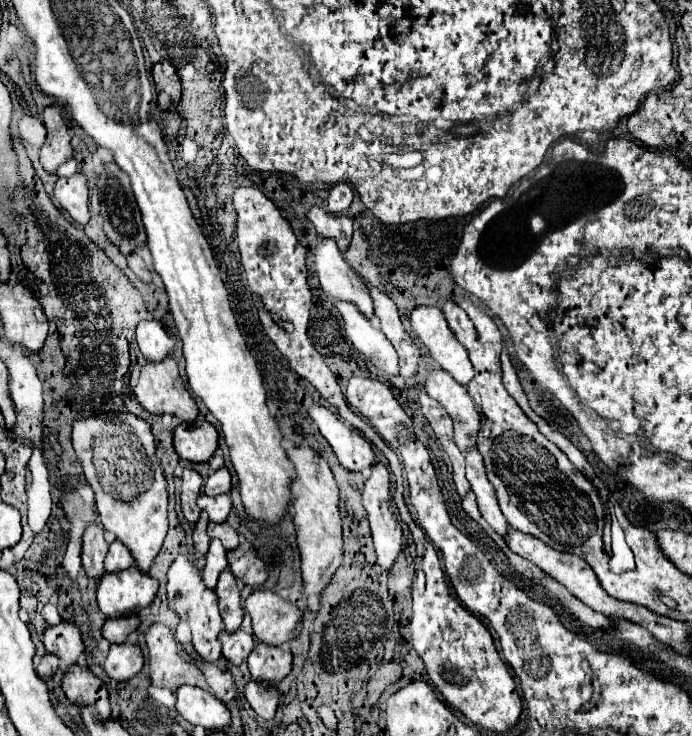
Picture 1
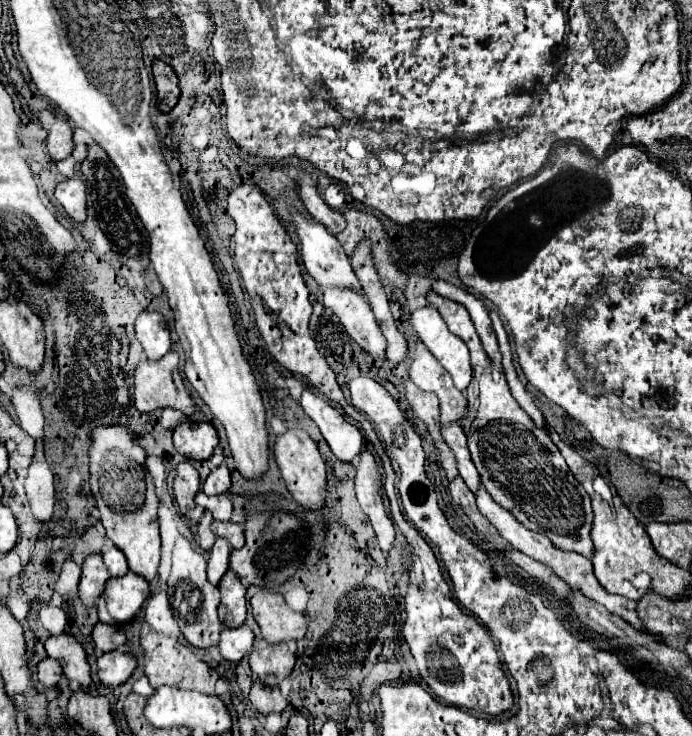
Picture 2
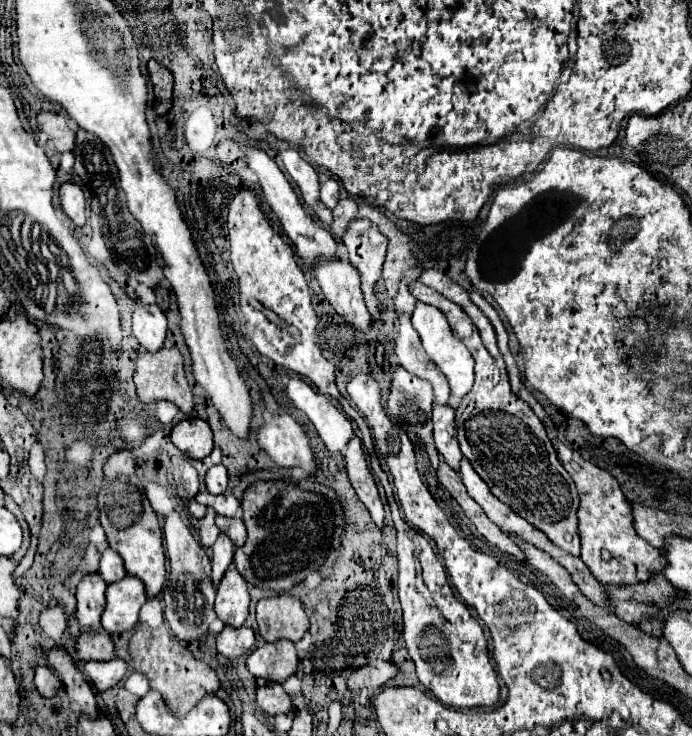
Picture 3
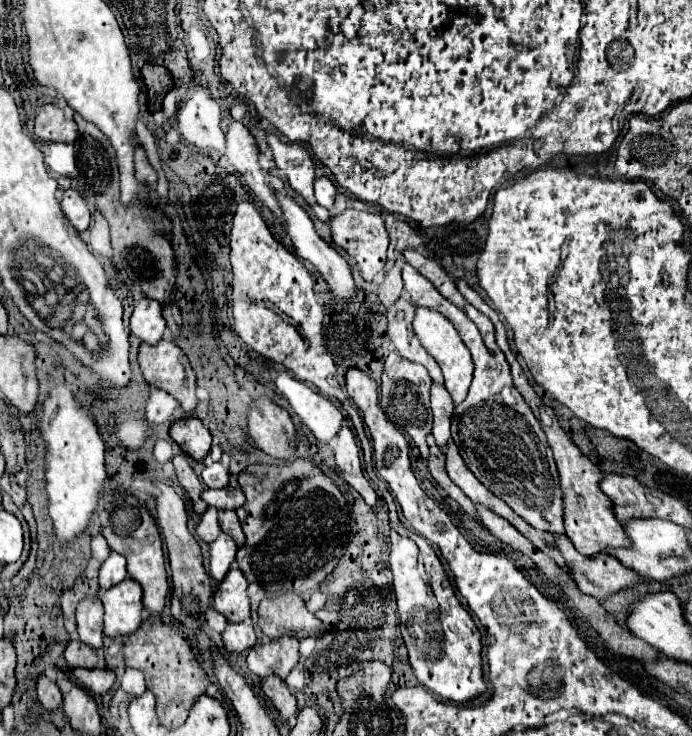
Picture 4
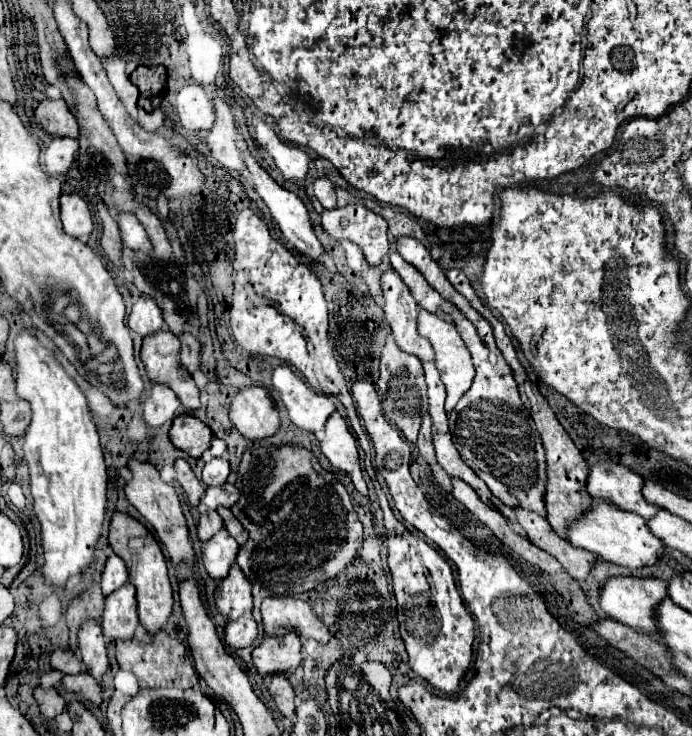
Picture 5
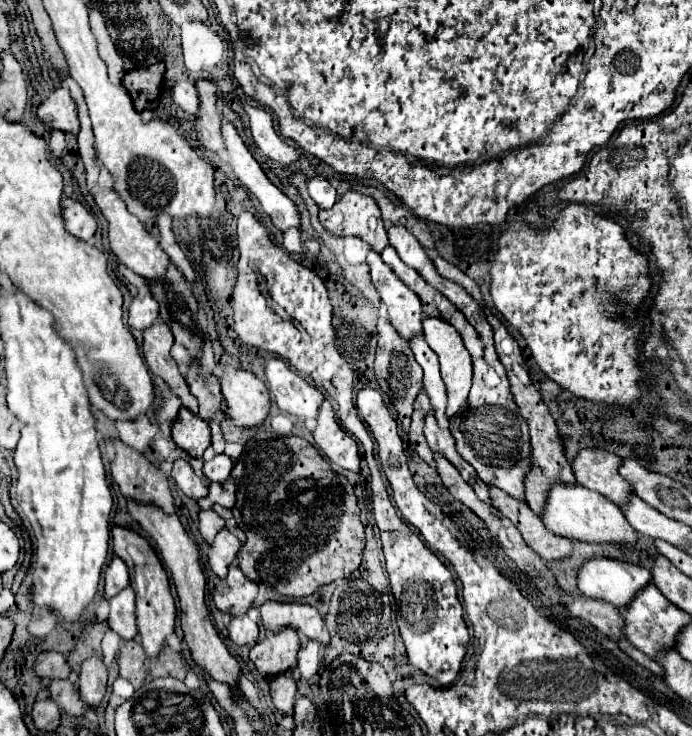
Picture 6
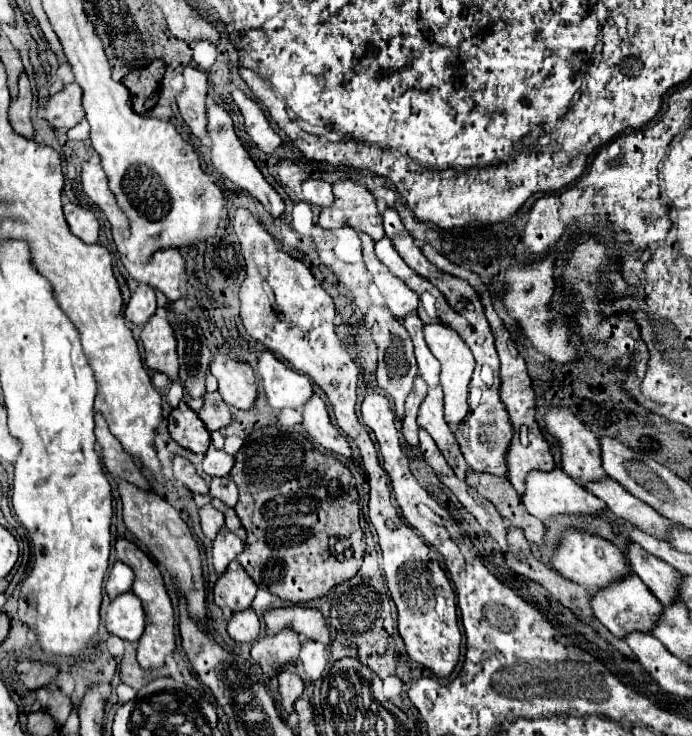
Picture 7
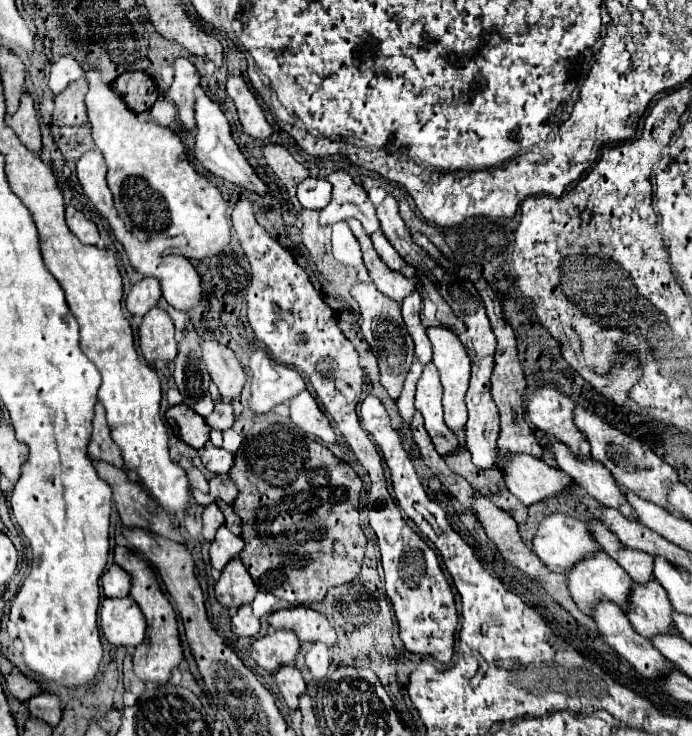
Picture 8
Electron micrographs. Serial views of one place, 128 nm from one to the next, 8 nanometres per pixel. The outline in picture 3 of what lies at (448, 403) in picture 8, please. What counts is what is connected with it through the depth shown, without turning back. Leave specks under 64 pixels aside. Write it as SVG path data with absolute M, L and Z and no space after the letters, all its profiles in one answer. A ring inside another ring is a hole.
M418 302L416 310L412 312L412 326L420 334L420 340L422 340L422 346L426 350L426 354L436 362L436 366L450 380L452 396L456 400L460 400L462 396L466 396L470 392L472 384L474 384L474 360L472 360L472 354L468 352L468 348L452 334L450 326L446 322L446 316L438 308L434 308L430 304L424 304L424 302Z

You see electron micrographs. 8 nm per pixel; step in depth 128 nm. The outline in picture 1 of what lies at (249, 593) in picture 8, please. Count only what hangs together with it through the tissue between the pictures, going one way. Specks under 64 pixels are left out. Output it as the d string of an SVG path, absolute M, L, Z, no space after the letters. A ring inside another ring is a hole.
M224 570L216 584L216 594L220 598L220 614L226 632L236 632L244 618L244 608L240 602L240 588L230 570Z

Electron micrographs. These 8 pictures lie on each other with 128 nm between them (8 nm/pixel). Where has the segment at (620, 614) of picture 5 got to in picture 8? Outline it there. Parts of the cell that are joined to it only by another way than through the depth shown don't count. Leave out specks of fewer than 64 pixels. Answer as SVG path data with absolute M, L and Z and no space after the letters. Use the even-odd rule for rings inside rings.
M552 514L540 522L540 528L534 538L534 552L548 568L564 572L564 570L570 570L572 566L576 566L580 560L600 552L600 544L592 538L592 534L584 522L580 522L572 516L566 516L566 514Z

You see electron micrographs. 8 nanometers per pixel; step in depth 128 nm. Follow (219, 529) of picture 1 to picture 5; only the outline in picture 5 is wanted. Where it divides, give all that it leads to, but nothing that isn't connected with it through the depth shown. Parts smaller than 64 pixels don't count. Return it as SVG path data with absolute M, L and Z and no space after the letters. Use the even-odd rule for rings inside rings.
M218 508L218 514L224 520L224 528L236 538L236 542L242 546L248 540L248 532L244 530L244 526L238 522L238 518L232 514L230 508Z

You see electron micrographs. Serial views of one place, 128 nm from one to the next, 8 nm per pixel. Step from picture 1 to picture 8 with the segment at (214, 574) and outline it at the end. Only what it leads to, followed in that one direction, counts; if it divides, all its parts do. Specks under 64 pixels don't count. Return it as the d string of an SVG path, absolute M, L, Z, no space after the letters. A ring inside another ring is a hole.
M220 526L216 532L216 538L210 546L210 562L216 570L222 570L230 560L238 558L238 554L244 548L244 540L236 534L232 534L226 526Z

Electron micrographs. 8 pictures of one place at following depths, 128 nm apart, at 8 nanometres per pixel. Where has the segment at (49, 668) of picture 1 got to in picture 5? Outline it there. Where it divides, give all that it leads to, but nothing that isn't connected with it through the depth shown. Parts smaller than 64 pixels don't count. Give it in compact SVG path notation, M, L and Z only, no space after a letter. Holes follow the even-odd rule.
M36 686L36 688L34 688L34 698L36 698L36 702L38 702L38 706L40 706L40 712L42 712L42 716L44 716L46 720L56 718L56 716L58 716L60 712L64 712L64 708L66 708L66 700L64 700L64 696L62 696L56 688L44 690L44 688Z

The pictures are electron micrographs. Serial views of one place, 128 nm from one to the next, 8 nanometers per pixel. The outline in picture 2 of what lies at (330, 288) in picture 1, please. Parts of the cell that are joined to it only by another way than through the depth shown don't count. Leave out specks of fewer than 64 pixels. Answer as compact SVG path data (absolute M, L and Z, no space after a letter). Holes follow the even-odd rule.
M292 210L292 220L296 224L296 232L300 238L300 250L302 250L302 260L304 260L304 268L308 270L308 274L322 286L322 288L352 288L352 290L360 290L360 282L352 270L352 266L348 264L348 256L344 252L344 248L340 246L340 242L336 240L336 236L332 236L322 224L300 216L298 212Z

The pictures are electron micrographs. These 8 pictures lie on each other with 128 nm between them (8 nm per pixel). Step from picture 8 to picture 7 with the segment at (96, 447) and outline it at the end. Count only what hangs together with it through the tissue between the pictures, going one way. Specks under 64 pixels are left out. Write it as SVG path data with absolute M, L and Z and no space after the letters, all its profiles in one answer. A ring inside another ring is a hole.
M102 414L96 416L96 440L102 448L102 462L104 462L110 476L126 480L126 482L138 486L140 490L152 488L150 482L140 472L140 468L136 466L136 462L132 460L132 456L128 456L128 452L124 452L122 444L112 436Z

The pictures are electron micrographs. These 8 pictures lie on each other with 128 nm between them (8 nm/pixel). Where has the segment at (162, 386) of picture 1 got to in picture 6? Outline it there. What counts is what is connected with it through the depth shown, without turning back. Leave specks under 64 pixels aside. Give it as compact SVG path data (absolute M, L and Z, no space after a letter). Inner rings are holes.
M162 320L144 330L142 352L148 370L154 376L160 376L188 410L198 414L198 400L190 394L184 376L180 376L178 366L170 356L170 348L172 348L172 332Z

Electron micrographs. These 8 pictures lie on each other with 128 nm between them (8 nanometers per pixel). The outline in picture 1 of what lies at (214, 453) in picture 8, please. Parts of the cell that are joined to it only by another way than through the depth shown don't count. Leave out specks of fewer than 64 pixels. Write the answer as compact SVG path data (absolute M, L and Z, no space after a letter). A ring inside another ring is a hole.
M220 468L204 484L204 494L208 496L218 496L218 494L228 494L230 492L230 472L228 468Z

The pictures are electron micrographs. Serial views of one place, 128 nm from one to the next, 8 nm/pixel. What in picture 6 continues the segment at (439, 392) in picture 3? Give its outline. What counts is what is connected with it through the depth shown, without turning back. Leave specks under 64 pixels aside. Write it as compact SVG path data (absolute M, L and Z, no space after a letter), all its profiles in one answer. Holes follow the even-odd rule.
M368 254L368 266L372 272L372 282L388 308L388 316L396 332L404 340L422 334L422 304L420 298L380 260L380 254Z

